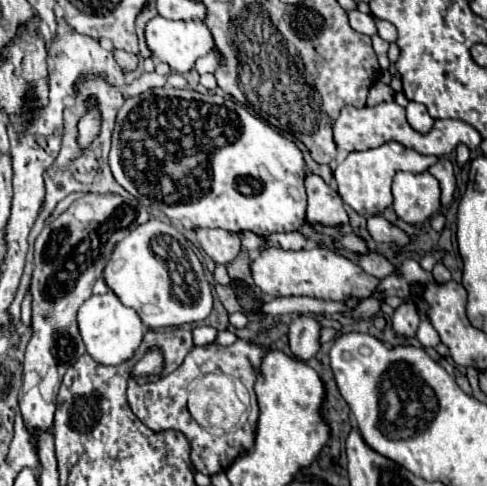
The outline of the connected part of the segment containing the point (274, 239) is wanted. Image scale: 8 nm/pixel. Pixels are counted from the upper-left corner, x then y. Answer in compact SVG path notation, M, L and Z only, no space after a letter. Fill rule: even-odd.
M300 232L271 234L266 237L266 240L272 243L274 248L280 248L280 250L302 250L302 248L306 248L306 244L308 244L308 240L306 240Z

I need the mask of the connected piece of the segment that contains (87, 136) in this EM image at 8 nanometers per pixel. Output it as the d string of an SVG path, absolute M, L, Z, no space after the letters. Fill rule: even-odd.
M90 110L78 124L78 130L80 130L80 146L86 148L94 138L96 134L100 132L100 116L98 112Z

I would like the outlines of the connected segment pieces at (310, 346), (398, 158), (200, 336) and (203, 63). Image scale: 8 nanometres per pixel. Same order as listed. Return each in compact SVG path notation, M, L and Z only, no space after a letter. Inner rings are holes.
M308 316L294 318L288 330L292 354L300 362L308 362L320 348L318 336L320 336L320 326L314 318L308 318Z
M386 142L386 144L372 148L372 150L350 152L348 158L332 170L332 174L334 174L334 180L338 184L338 194L340 194L342 202L348 204L358 214L374 216L392 204L390 184L392 184L392 178L398 170L418 174L418 172L426 172L436 162L438 162L436 156L420 156L412 148L406 148L398 142Z
M198 326L198 328L194 328L192 334L194 334L196 346L204 346L204 344L212 344L216 340L218 330L212 326Z
M212 50L210 54L206 54L204 58L200 58L200 60L196 62L196 70L198 70L200 74L206 74L206 72L214 74L218 66L220 66L220 54L218 54L216 50Z

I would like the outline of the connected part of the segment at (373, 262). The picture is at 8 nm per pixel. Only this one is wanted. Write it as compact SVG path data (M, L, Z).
M376 250L356 254L356 260L358 260L358 264L360 264L360 268L364 272L368 272L368 274L372 274L376 278L386 278L390 274L398 274L396 266L392 266L392 262L384 254L380 254Z

